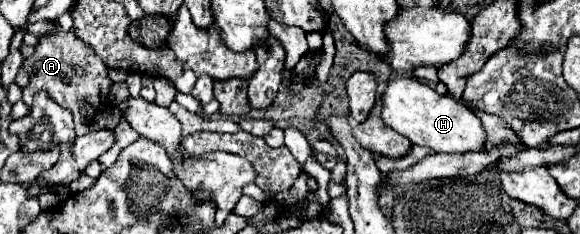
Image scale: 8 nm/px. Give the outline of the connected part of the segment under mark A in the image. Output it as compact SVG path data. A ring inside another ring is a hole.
M54 22L54 32L48 36L42 36L36 44L36 52L24 60L22 68L28 74L28 86L22 88L22 102L30 108L34 94L44 90L48 92L48 96L52 96L52 100L56 100L56 104L60 104L62 108L68 108L74 114L74 124L76 124L76 134L88 134L94 132L94 116L102 110L108 108L110 104L110 88L112 88L112 80L108 76L108 66L92 52L92 48L88 48L84 44L84 40L80 40L76 36L76 30L68 30L64 32L62 26L58 22ZM82 68L82 74L78 74L76 70Z

